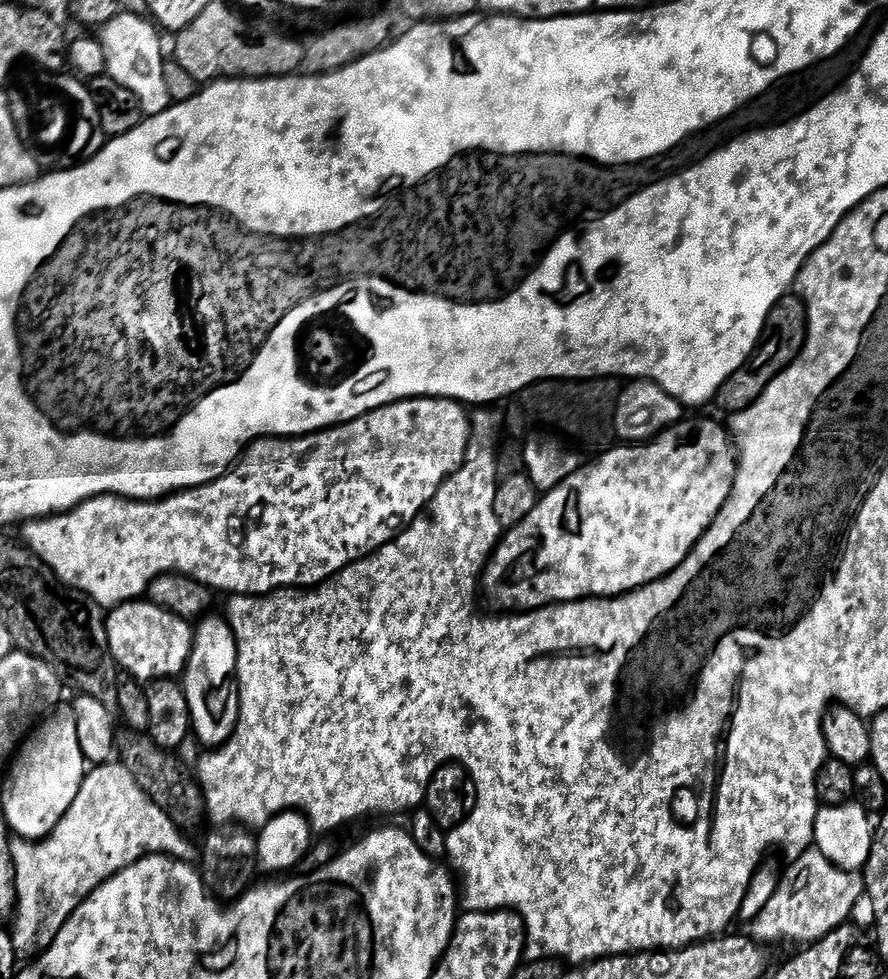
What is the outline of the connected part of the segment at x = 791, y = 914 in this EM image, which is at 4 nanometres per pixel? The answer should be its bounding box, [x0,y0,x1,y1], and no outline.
[751,846,865,946]

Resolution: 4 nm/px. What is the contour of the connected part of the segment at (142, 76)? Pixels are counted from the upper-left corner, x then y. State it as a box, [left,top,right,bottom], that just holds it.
[98,14,173,116]

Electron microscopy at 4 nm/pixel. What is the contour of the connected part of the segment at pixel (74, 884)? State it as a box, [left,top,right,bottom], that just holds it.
[12,762,173,935]

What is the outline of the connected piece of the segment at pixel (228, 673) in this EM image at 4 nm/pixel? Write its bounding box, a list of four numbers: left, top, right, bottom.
[182,615,240,750]

